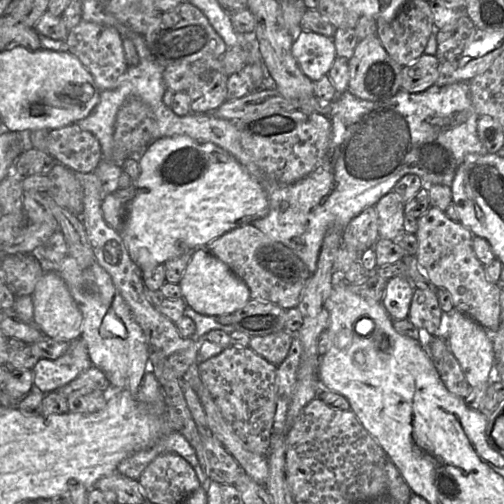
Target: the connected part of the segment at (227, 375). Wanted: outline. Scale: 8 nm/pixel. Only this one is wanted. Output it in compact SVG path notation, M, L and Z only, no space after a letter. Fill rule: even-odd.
M230 346L222 353L198 364L200 379L223 418L243 446L250 452L267 457L276 412L277 366L255 353L249 346Z

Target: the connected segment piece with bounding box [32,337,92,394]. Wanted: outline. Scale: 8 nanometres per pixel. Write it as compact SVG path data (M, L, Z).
M79 337L70 342L67 352L61 357L39 359L32 369L33 384L47 394L70 383L91 366L86 343Z

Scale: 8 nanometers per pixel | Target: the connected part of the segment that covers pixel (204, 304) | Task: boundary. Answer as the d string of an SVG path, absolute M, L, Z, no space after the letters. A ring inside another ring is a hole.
M206 247L197 248L192 252L179 285L187 306L206 316L233 314L243 308L250 299L250 290L246 283L228 265L212 255Z

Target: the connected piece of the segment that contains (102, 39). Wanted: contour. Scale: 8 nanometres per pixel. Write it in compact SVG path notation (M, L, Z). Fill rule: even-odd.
M81 20L66 38L68 51L76 56L91 73L98 88L103 91L116 86L120 77L128 69L120 32L109 26Z

